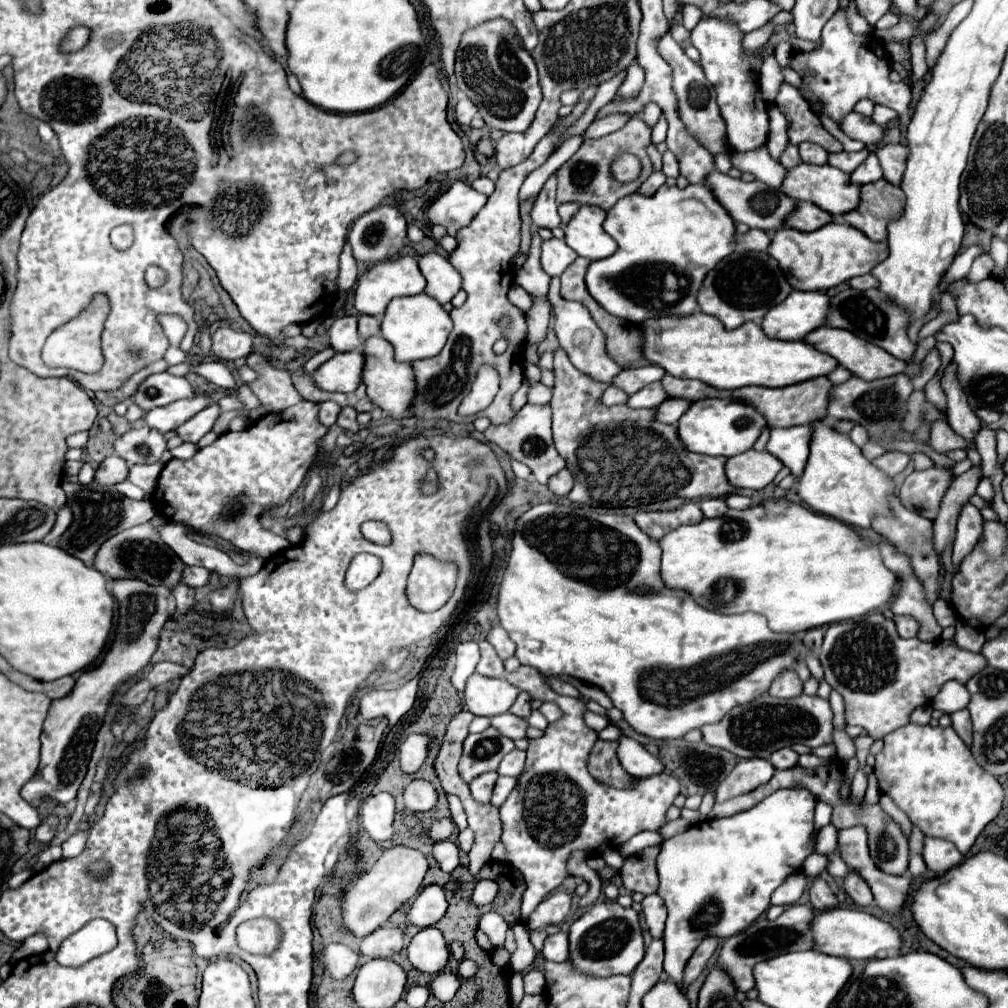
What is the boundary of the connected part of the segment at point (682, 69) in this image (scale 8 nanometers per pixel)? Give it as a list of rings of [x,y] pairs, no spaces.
[[[666,32],[664,36],[658,38],[658,54],[672,66],[674,70],[674,90],[676,90],[676,96],[678,96],[678,106],[680,106],[680,116],[682,116],[682,122],[686,124],[688,132],[692,132],[712,154],[718,154],[718,152],[726,152],[728,150],[728,144],[726,144],[726,124],[720,116],[720,110],[718,110],[718,104],[716,104],[716,92],[712,88],[712,84],[708,84],[700,64],[692,62],[684,50],[674,42],[674,38],[670,36],[670,32]]]

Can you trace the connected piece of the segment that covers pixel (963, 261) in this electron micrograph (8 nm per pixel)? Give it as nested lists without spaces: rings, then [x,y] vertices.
[[[970,246],[964,254],[956,256],[956,260],[954,260],[954,262],[952,262],[952,266],[948,268],[948,272],[946,272],[946,276],[944,276],[942,284],[940,284],[940,292],[944,292],[944,290],[946,290],[946,286],[948,286],[950,282],[960,280],[962,276],[966,276],[966,274],[970,272],[972,262],[974,262],[982,252],[984,252],[984,248],[982,248],[982,246]]]

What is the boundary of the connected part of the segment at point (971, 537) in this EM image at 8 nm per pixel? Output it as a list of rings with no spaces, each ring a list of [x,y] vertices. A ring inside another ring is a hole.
[[[966,502],[958,516],[958,532],[956,532],[954,550],[952,550],[952,562],[956,568],[962,562],[962,558],[972,552],[972,548],[980,540],[980,536],[982,536],[980,510],[976,506],[972,506],[970,502]]]

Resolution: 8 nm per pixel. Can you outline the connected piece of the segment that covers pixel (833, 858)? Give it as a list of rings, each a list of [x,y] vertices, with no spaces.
[[[838,849],[832,855],[828,856],[829,864],[827,872],[835,879],[843,879],[849,872],[848,867],[842,860]]]

